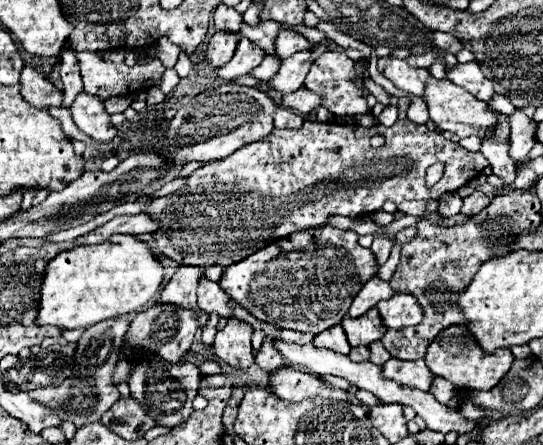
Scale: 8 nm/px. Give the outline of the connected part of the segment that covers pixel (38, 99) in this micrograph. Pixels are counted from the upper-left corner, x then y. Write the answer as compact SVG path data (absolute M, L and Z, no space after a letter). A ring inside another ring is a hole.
M24 66L20 74L20 88L26 102L30 102L36 108L50 108L60 106L62 92L56 90L56 86L34 66Z

